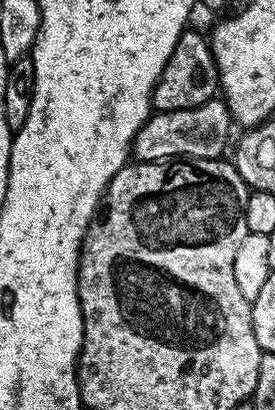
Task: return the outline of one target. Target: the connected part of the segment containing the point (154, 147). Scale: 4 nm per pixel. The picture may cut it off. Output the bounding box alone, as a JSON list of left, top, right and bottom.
[131,97,234,163]

